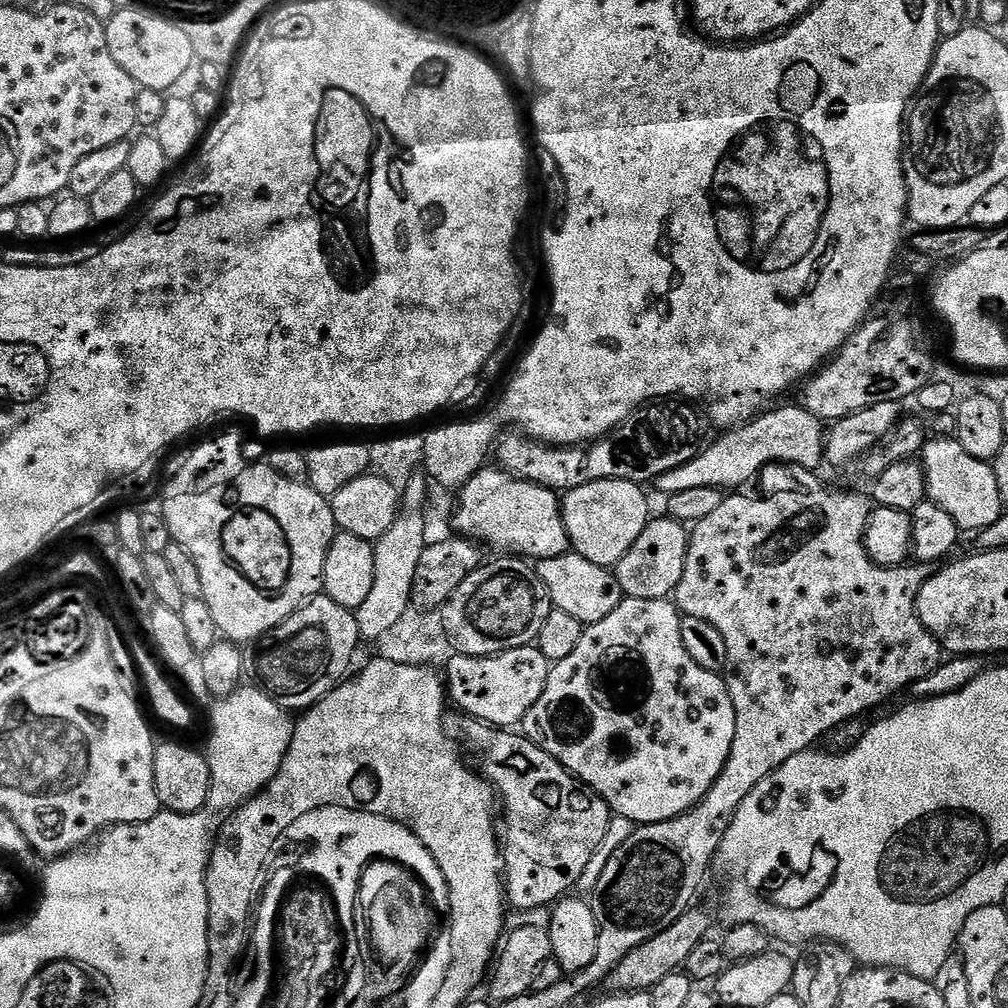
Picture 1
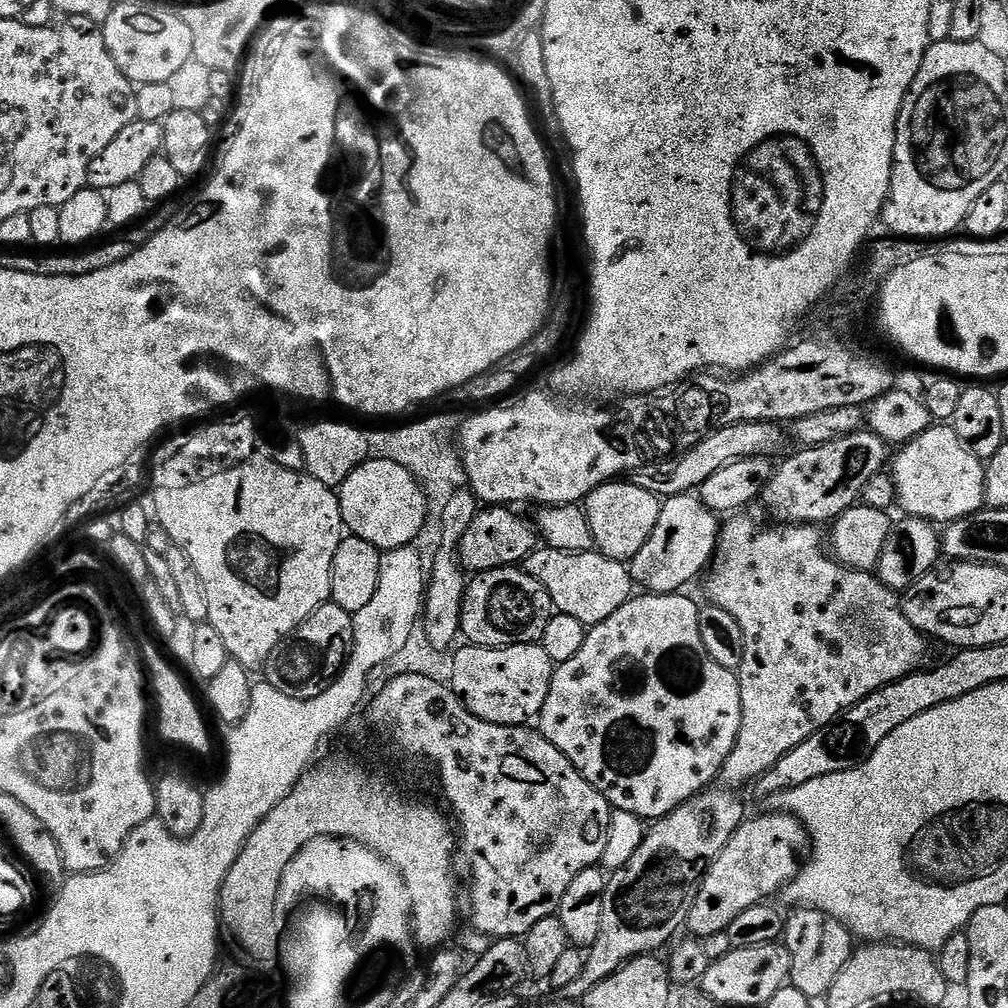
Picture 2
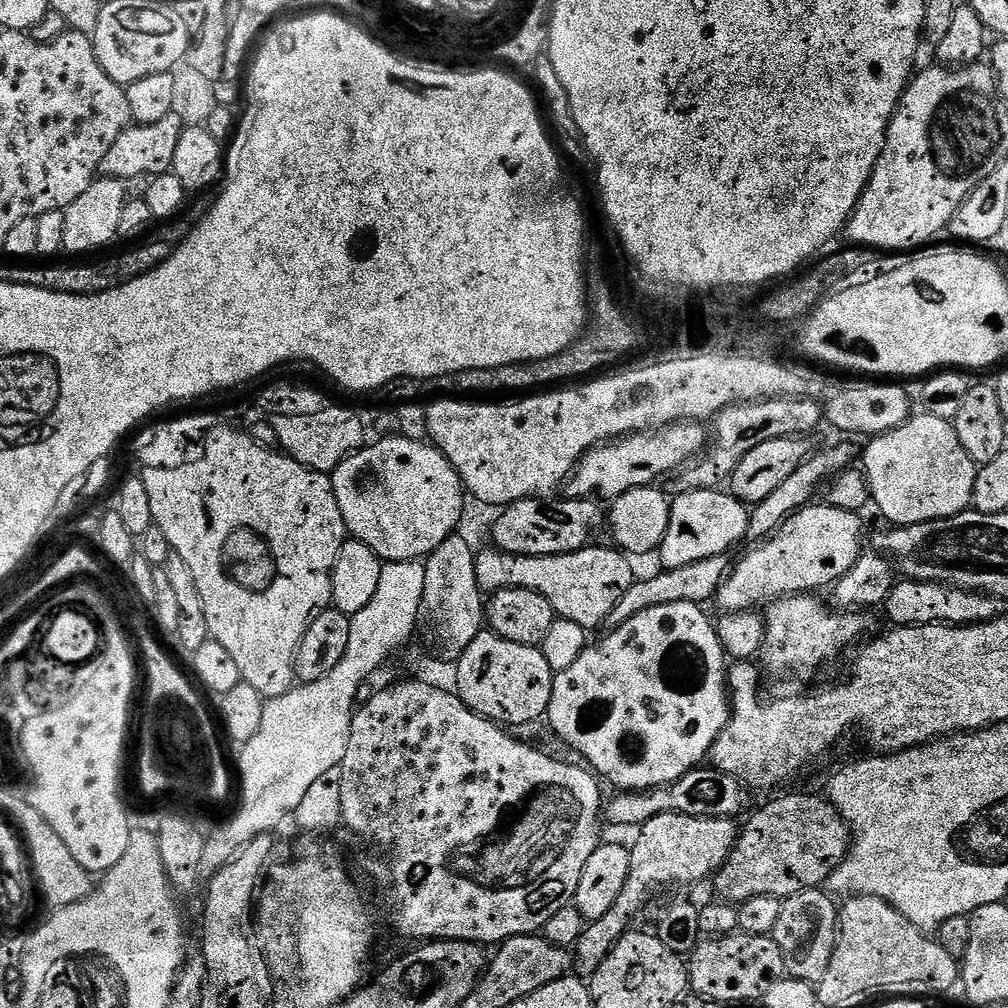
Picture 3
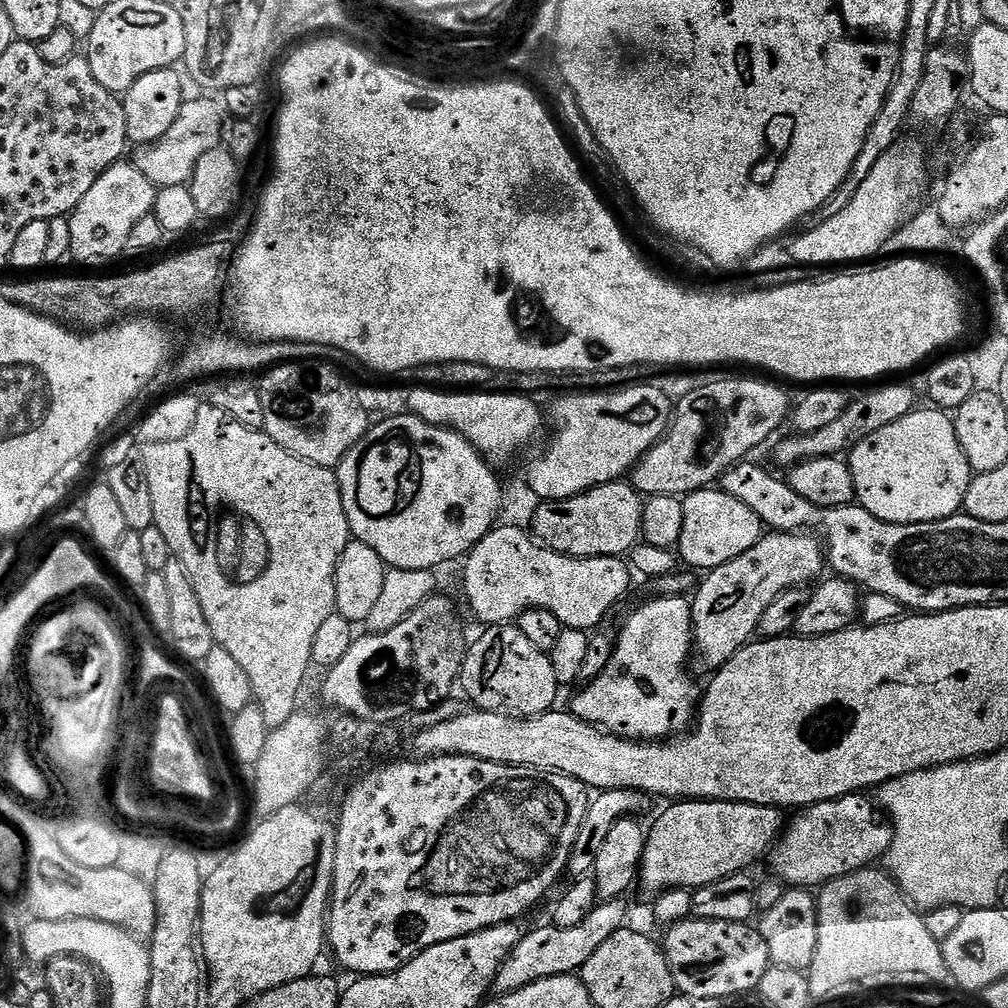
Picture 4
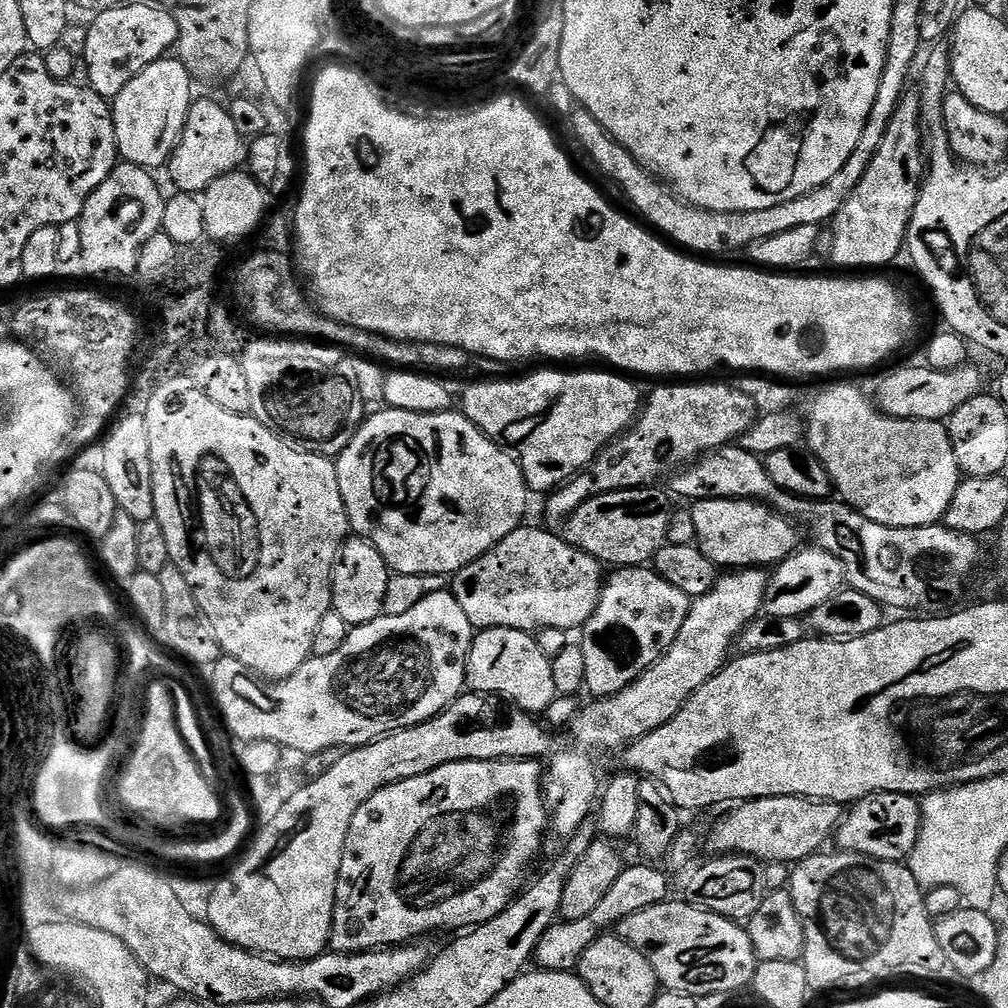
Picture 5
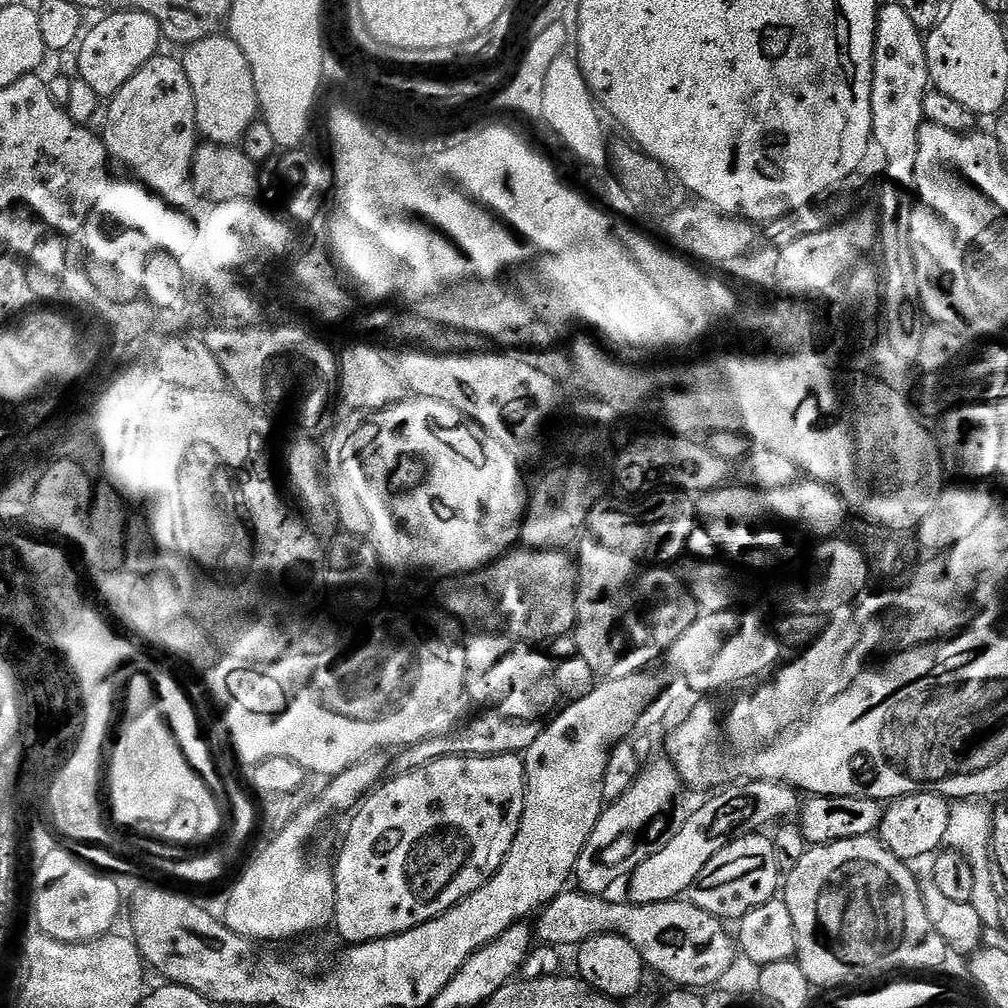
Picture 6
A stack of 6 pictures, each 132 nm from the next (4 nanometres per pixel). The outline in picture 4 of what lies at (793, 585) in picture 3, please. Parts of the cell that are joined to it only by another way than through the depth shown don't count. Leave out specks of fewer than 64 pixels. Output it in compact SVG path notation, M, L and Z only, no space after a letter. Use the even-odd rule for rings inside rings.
M806 532L767 533L745 554L711 569L701 584L699 581L690 600L692 643L695 663L697 660L708 674L726 666L726 662L757 635L766 606L770 606L778 594L788 588L811 585L817 579L815 576L824 570L823 545L817 537L810 536L813 535Z

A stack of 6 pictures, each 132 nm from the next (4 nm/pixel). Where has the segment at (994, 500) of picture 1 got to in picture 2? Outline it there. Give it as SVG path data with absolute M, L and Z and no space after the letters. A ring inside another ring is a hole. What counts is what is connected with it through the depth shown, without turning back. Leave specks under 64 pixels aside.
M931 426L895 453L890 464L896 482L896 499L907 515L947 526L954 520L973 516L985 507L985 461L979 460L950 426Z

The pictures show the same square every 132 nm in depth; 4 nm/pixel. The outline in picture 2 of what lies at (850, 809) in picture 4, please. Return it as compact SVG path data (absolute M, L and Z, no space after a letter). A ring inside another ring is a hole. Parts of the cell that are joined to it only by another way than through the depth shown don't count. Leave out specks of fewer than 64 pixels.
M771 810L765 816L756 816L745 819L738 826L738 830L726 842L724 849L718 854L718 858L708 865L708 872L704 876L702 886L694 898L694 902L688 911L686 928L691 935L703 938L710 934L727 932L730 922L742 914L742 910L750 910L750 906L763 904L775 894L779 888L784 888L793 883L800 874L800 869L805 863L810 852L808 831L804 824L796 816L790 816L787 812Z

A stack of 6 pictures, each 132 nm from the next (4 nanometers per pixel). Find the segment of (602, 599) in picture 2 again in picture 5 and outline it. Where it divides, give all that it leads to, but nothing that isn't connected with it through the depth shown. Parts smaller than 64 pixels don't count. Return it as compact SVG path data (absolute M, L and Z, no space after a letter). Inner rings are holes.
M544 526L515 528L482 558L451 577L451 594L458 598L473 629L513 628L529 634L543 628L583 629L600 601L606 568L552 532Z

